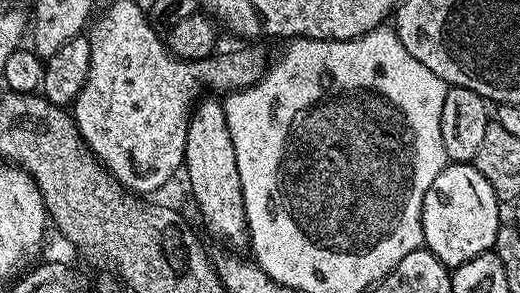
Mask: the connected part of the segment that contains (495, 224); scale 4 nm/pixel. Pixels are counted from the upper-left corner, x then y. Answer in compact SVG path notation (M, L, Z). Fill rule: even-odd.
M475 163L445 164L438 178L434 178L434 186L426 190L426 198L422 202L424 247L449 270L462 266L462 262L470 262L470 258L478 258L478 254L493 251L502 223L500 208L502 202L494 194L490 182L482 178Z

